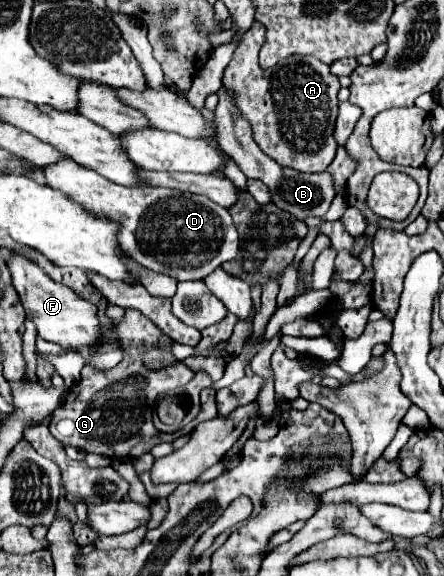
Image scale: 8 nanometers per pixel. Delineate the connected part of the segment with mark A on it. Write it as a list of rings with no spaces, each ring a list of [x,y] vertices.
[[[257,21],[243,35],[225,69],[223,85],[233,89],[239,111],[253,127],[253,139],[259,149],[283,167],[303,173],[321,173],[335,159],[335,119],[339,79],[331,75],[329,65],[311,55],[291,55],[271,69],[259,67],[259,49],[265,41],[265,27]]]

